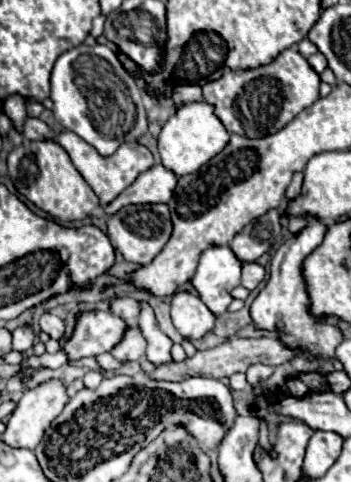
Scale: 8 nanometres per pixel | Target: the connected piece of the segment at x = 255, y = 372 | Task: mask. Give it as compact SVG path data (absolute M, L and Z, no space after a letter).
M254 364L254 366L250 366L250 368L246 370L246 378L248 378L248 384L250 384L250 386L256 386L258 382L266 380L266 378L268 378L272 372L274 372L274 368L272 368L272 366Z

